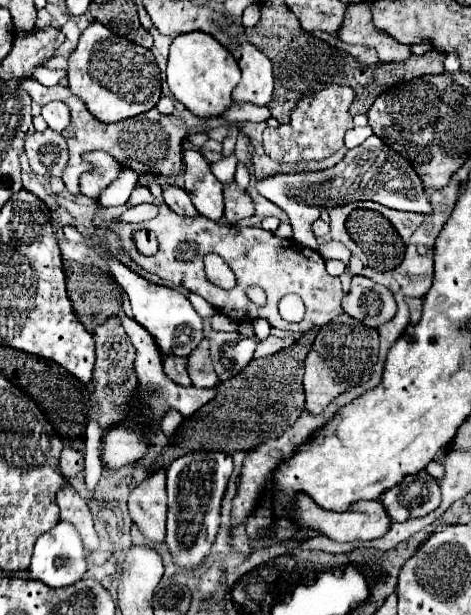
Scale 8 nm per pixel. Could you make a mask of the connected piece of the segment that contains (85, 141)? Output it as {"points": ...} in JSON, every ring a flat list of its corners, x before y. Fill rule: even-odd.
{"points":[[33,77,17,79,17,85,31,95,35,101,63,101,71,109,71,125,63,131,63,137,69,145,69,165,63,171,63,183,67,185,69,193,79,195,79,175,85,171,85,161,81,159,83,153,101,149,105,153,111,153,123,167,137,171,141,177,145,175,165,175,175,177,183,169,183,155,181,155,181,143,185,139,185,121,177,115,163,115,157,109,151,109,147,113,141,113,139,117,129,117,127,121,117,123,101,123,97,121,85,107,85,103,75,97,67,87,45,87]]}

